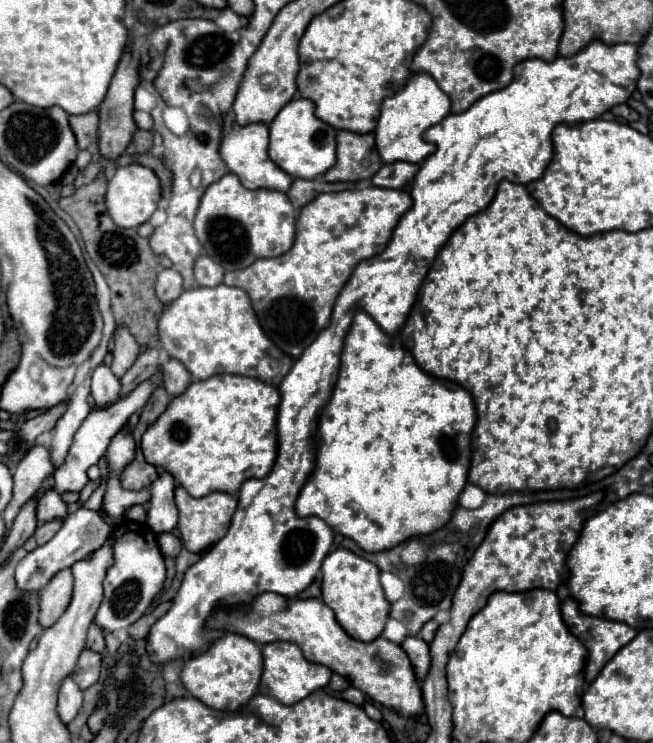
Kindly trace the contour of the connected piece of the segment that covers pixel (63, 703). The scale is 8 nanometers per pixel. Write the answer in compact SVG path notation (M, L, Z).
M66 677L58 693L58 715L62 723L68 725L78 715L80 707L82 707L82 691L70 677Z

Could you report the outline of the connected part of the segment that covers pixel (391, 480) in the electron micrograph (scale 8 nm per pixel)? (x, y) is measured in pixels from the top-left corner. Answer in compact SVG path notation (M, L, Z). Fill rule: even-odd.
M358 311L352 327L346 335L344 341L344 351L342 351L342 363L340 363L340 377L336 381L332 399L328 401L328 405L324 407L320 421L318 421L318 453L316 453L316 469L314 473L308 477L306 485L300 491L300 497L296 501L296 513L298 517L308 517L308 515L316 515L320 519L324 519L334 531L342 533L344 537L350 537L358 543L360 549L364 549L366 553L378 553L378 551L388 551L394 549L396 545L404 543L410 537L416 535L428 535L438 531L440 527L444 527L444 523L448 523L448 519L452 519L452 511L458 507L458 497L464 491L466 483L468 483L468 467L470 467L470 435L472 429L476 425L476 407L472 403L472 395L468 395L468 391L464 391L464 387L460 387L454 381L444 381L444 379L436 379L432 375L428 375L426 371L422 371L416 361L412 359L412 355L400 345L398 337L392 337L388 333L384 333L378 323L366 315L364 311Z

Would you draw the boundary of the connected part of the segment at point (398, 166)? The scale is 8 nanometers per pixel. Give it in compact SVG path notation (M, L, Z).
M396 161L390 165L382 165L382 169L372 177L372 185L388 187L388 189L402 189L406 183L414 179L418 165Z

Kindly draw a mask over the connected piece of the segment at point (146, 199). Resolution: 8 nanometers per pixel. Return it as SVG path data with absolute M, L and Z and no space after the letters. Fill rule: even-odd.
M132 163L126 167L118 167L112 177L108 179L108 191L106 191L106 207L108 213L112 217L112 221L118 227L130 229L130 227L138 227L142 223L146 223L150 219L150 215L156 211L160 201L160 181L154 175L152 169Z

